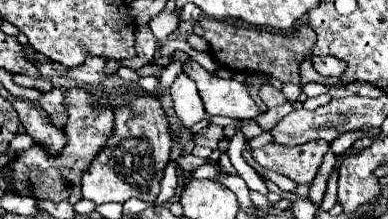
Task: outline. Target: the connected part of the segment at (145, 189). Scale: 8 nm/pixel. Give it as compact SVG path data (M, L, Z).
M136 85L118 87L120 95L128 101L114 109L116 127L114 135L108 139L106 147L96 155L88 173L82 177L82 195L84 199L102 203L126 203L130 197L136 197L146 203L154 203L160 193L160 181L164 177L164 169L170 161L172 137L168 129L166 111L156 95L146 91L136 91Z

